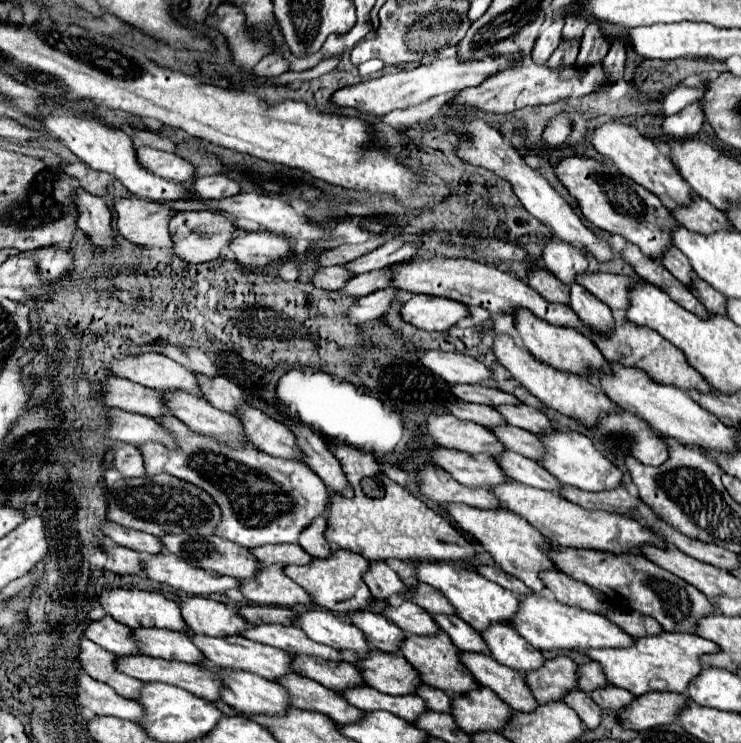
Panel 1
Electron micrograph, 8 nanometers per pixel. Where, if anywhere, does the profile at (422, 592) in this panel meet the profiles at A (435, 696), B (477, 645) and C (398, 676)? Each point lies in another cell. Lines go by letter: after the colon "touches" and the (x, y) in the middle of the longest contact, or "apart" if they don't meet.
A: apart
B: touches (445, 614)
C: apart

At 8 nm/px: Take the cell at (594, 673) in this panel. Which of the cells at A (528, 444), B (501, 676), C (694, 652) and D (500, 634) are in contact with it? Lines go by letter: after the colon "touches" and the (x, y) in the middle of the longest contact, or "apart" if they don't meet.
A: apart
B: apart
C: touches (603, 671)
D: apart

